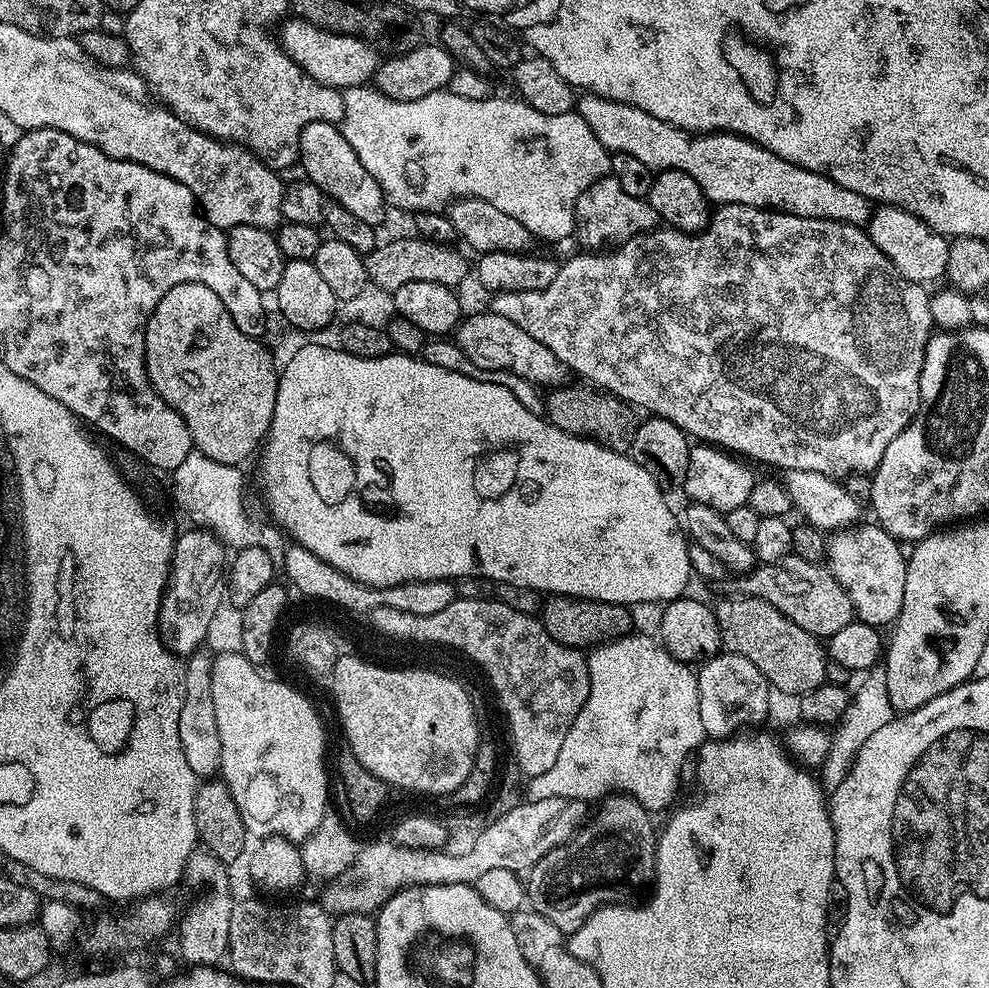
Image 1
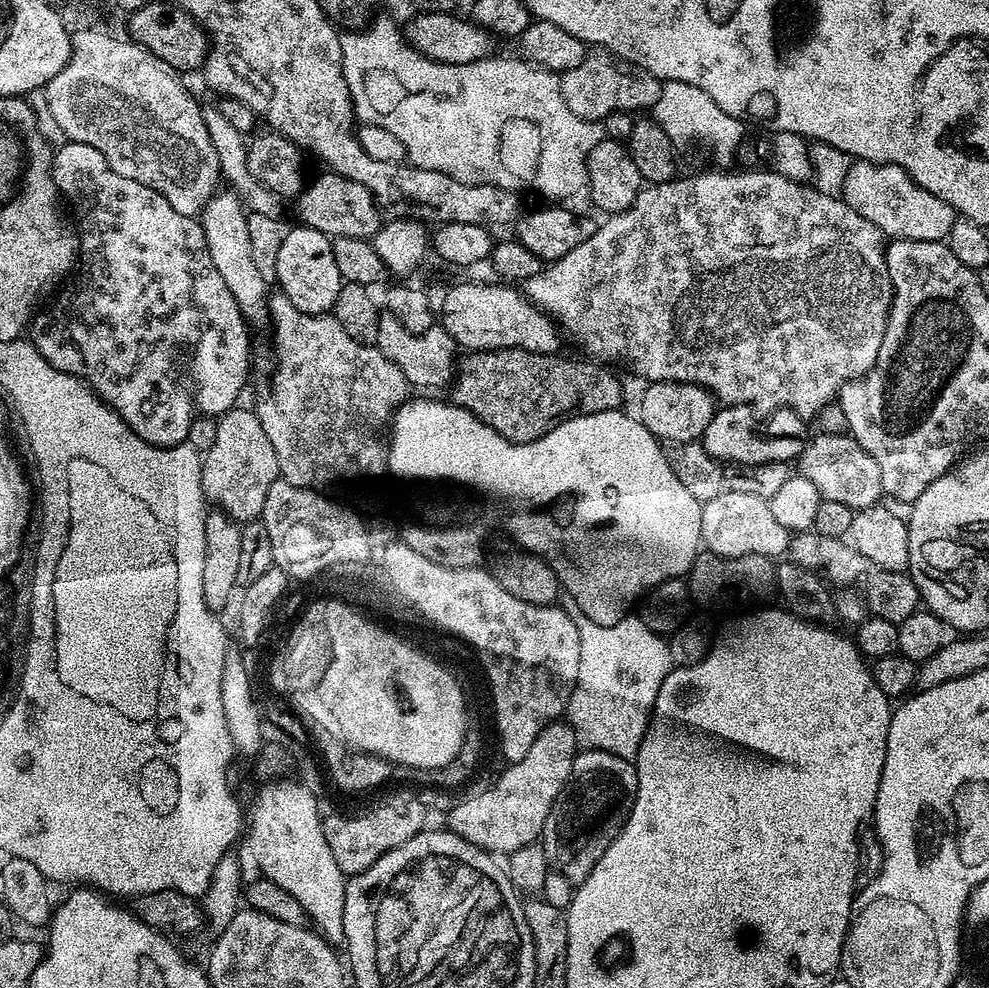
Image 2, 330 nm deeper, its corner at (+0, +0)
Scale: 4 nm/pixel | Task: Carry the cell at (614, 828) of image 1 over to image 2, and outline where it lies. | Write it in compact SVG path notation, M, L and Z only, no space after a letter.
M577 751L570 766L568 785L560 791L554 806L550 810L550 818L546 818L542 843L546 850L546 858L551 871L566 874L573 886L578 886L598 866L598 858L606 854L610 842L624 828L628 821L628 812L632 809L632 799L636 796L638 778L633 761L623 760L609 752Z

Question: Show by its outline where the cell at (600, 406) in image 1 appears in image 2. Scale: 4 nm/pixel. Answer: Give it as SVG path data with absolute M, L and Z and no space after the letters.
M499 348L485 352L469 351L468 356L459 361L450 385L451 403L464 408L484 424L489 424L502 438L511 444L525 444L547 434L551 428L557 428L569 416L589 416L595 412L615 412L624 400L624 388L620 380L611 372L611 367L591 359L571 360L565 354L531 352L521 348Z

